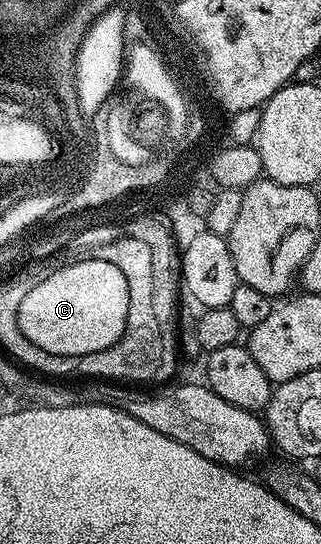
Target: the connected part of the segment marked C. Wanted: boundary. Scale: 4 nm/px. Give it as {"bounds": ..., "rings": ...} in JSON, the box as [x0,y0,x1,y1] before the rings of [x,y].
{"bounds":[17,257,127,358],"rings":[[[84,257],[72,266],[63,266],[51,275],[44,277],[35,288],[30,289],[25,300],[21,301],[17,320],[21,332],[37,348],[50,354],[64,358],[71,354],[81,356],[85,353],[100,352],[109,348],[125,332],[127,317],[127,286],[123,286],[123,278],[119,278],[119,270],[107,266],[103,262],[91,262]]]}

